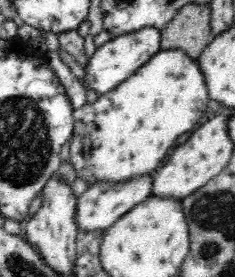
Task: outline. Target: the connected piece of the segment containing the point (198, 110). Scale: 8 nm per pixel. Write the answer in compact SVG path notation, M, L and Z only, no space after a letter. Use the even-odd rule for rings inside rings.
M162 49L157 52L151 59L140 66L127 80L124 80L117 88L101 94L93 103L86 103L82 107L75 109L73 112L74 119L74 133L73 142L70 146L70 154L68 159L74 166L77 176L87 179L90 183L96 180L120 181L121 179L128 179L132 176L142 175L145 173L155 172L155 168L159 162L167 156L169 148L173 148L176 143L175 140L185 134L185 132L193 132L204 121L205 107L209 106L210 98L207 90L207 83L205 83L205 75L201 71L201 65L197 58L191 57L184 49Z

